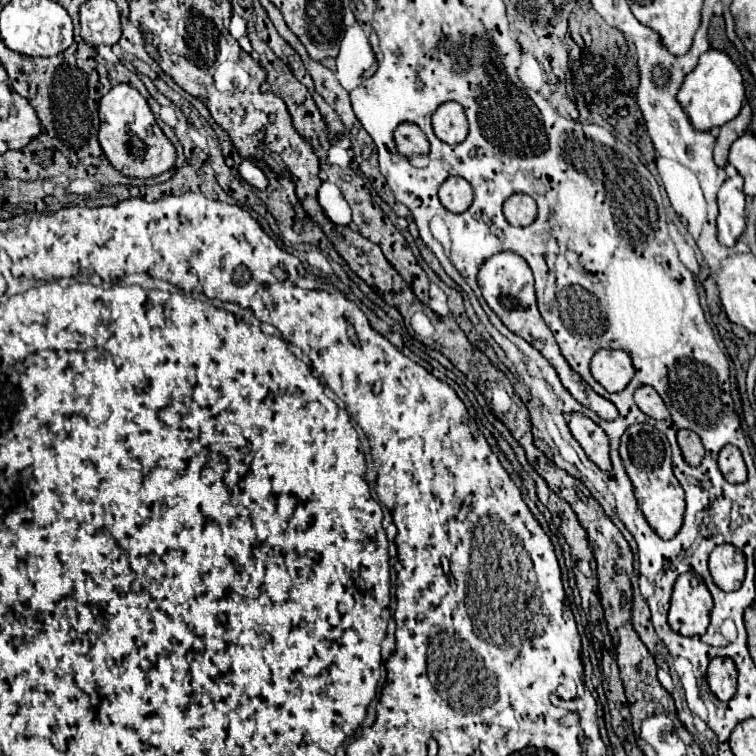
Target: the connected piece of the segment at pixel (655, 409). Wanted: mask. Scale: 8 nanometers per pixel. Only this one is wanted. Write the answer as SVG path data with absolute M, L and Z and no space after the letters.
M640 386L636 392L634 392L634 402L638 404L638 408L648 414L650 418L656 418L656 420L668 420L670 414L662 402L662 398L656 394L654 388L650 386Z

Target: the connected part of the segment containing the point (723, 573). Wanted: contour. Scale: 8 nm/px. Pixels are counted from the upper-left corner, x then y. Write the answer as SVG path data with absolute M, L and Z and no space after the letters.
M720 544L712 550L708 558L708 570L720 590L738 590L746 574L744 554L736 550L732 544Z

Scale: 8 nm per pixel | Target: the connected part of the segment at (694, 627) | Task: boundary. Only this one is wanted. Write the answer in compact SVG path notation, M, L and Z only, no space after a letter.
M694 572L680 574L670 598L670 628L682 636L702 636L710 622L710 608L712 596L702 578Z

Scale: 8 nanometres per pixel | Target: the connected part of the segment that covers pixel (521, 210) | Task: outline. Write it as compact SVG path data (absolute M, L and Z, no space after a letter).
M512 194L504 204L504 216L512 226L528 226L536 218L536 202L528 194Z

